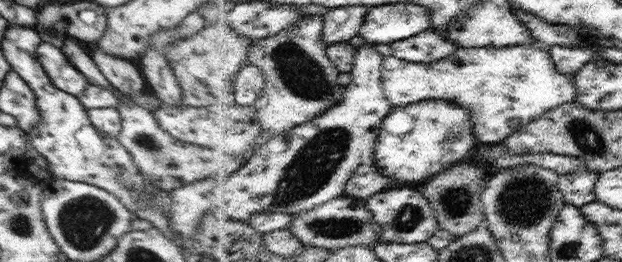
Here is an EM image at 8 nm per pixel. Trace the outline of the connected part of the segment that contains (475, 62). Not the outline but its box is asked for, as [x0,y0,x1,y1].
[384,44,577,144]

